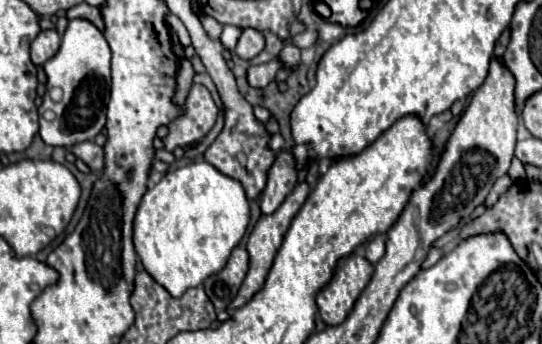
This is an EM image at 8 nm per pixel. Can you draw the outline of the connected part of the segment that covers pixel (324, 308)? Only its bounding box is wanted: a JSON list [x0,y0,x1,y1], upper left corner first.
[316,252,372,326]

